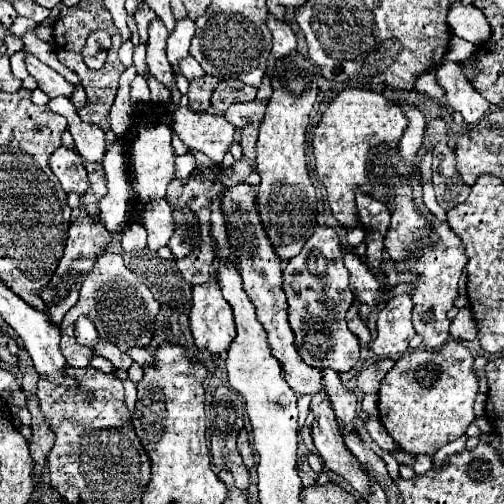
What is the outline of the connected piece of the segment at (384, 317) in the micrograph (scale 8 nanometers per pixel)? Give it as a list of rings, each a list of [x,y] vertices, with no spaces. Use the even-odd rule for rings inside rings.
[[[403,294],[389,300],[379,312],[377,338],[373,342],[373,352],[377,356],[393,356],[407,350],[409,340],[417,334],[411,324],[411,308],[411,298]]]

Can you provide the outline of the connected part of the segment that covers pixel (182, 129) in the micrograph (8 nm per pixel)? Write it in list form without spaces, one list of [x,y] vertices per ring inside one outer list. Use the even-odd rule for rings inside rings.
[[[177,108],[175,112],[175,132],[191,150],[205,152],[211,160],[222,162],[229,169],[234,158],[229,152],[235,140],[235,128],[227,124],[223,116],[207,112],[191,112],[189,108]]]

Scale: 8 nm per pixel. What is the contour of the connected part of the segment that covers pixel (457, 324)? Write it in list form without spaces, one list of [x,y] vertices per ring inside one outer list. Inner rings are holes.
[[[461,308],[455,316],[455,320],[451,322],[451,336],[457,338],[457,340],[475,340],[477,338],[477,324],[471,316],[471,310],[467,308]]]

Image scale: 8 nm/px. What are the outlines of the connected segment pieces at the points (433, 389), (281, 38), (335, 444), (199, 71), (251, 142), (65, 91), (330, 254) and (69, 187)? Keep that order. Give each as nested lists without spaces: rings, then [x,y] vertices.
[[[457,340],[437,350],[403,354],[387,372],[379,390],[379,418],[401,450],[433,456],[441,446],[457,440],[475,420],[473,402],[479,392],[471,352]]]
[[[269,14],[267,16],[267,26],[269,26],[271,34],[273,34],[271,54],[275,58],[287,56],[287,52],[295,50],[295,34],[293,34],[293,30],[289,28],[289,24],[285,20],[279,20],[273,14]]]
[[[325,392],[313,394],[310,410],[315,414],[315,420],[311,424],[313,444],[319,450],[319,456],[323,458],[325,466],[331,472],[343,476],[365,498],[369,492],[369,480],[361,472],[361,464],[355,460],[355,456],[351,456],[349,448],[343,444],[341,428],[335,420],[333,408]]]
[[[187,56],[185,60],[181,60],[181,74],[191,82],[195,78],[201,78],[205,72],[203,72],[203,68],[199,66],[199,62],[193,56]]]
[[[251,100],[251,102],[243,102],[243,104],[233,104],[233,106],[225,112],[225,118],[227,118],[237,130],[241,130],[239,144],[241,144],[243,156],[245,156],[247,160],[251,160],[251,162],[255,160],[257,130],[259,130],[259,124],[261,124],[261,120],[263,120],[265,106],[267,106],[265,100]]]
[[[27,54],[25,64],[27,64],[29,74],[37,80],[39,88],[41,88],[49,98],[57,98],[57,96],[71,98],[71,96],[73,96],[75,86],[69,84],[63,76],[59,76],[53,68],[49,68],[47,64],[43,64],[39,58],[35,58],[33,54]]]
[[[317,226],[303,250],[293,256],[283,272],[283,290],[289,302],[289,324],[305,364],[349,372],[359,360],[359,340],[347,328],[345,314],[355,296],[349,290],[349,272],[343,266],[343,248],[331,226]]]
[[[57,148],[51,156],[51,170],[59,178],[65,192],[77,192],[85,194],[89,190],[87,170],[83,164],[83,158],[71,150],[71,148]]]

